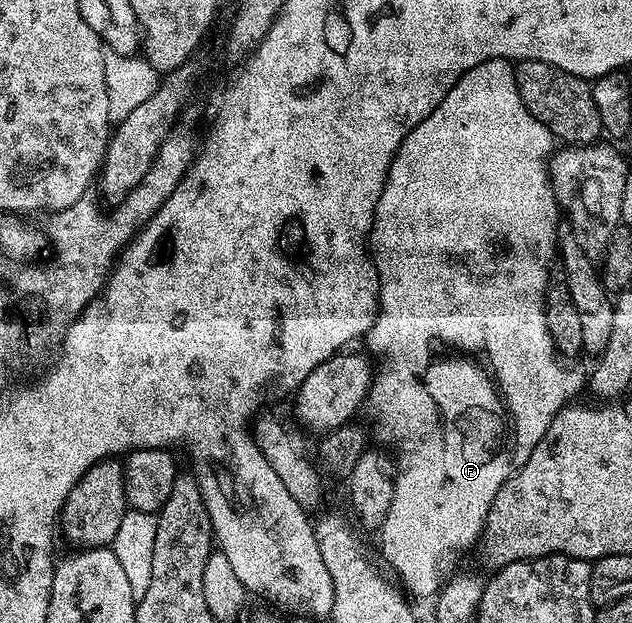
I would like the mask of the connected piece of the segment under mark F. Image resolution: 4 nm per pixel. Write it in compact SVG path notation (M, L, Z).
M489 60L484 62L480 66L476 66L472 70L468 70L468 74L464 74L456 82L456 86L452 86L450 93L444 98L444 102L440 102L440 106L436 106L436 110L432 110L432 114L428 114L428 118L424 118L424 122L420 122L420 126L416 126L408 134L408 138L404 138L404 142L400 146L400 150L394 155L394 161L392 166L388 170L388 176L384 182L384 190L380 194L380 202L376 206L374 211L374 226L370 229L370 238L368 241L368 247L374 257L374 265L378 271L378 281L380 282L380 294L378 295L378 317L374 319L374 325L370 328L369 332L364 337L364 344L367 344L371 348L369 351L382 359L382 368L377 369L374 377L374 383L370 386L370 393L366 396L365 407L370 408L370 422L374 428L372 429L372 436L382 444L394 448L398 456L398 474L395 473L393 477L394 490L392 496L392 506L388 510L388 518L384 522L384 526L380 529L380 536L382 536L382 556L388 563L394 567L396 575L402 579L401 587L405 589L409 595L414 596L429 596L434 598L438 595L439 589L444 584L444 577L442 578L442 567L446 564L446 559L453 554L457 548L466 548L474 540L474 535L481 533L484 528L484 521L488 510L492 506L492 502L496 498L496 494L500 490L500 486L504 486L504 482L511 474L518 470L518 467L525 462L528 458L528 454L532 454L532 450L536 450L536 446L540 442L540 438L544 438L544 434L548 430L548 426L552 422L552 418L556 418L556 414L561 408L566 407L575 399L574 396L581 388L584 388L584 376L581 376L578 372L569 372L560 359L560 353L555 348L550 335L548 334L548 322L546 321L546 290L551 283L552 275L550 276L549 268L550 263L555 263L556 249L560 239L560 231L558 232L558 216L560 220L560 209L558 201L554 198L554 191L550 185L550 170L548 167L548 161L551 159L552 153L556 148L556 137L548 130L548 126L544 126L540 123L531 112L526 109L526 106L520 94L518 93L518 87L514 81L515 65L508 60Z

